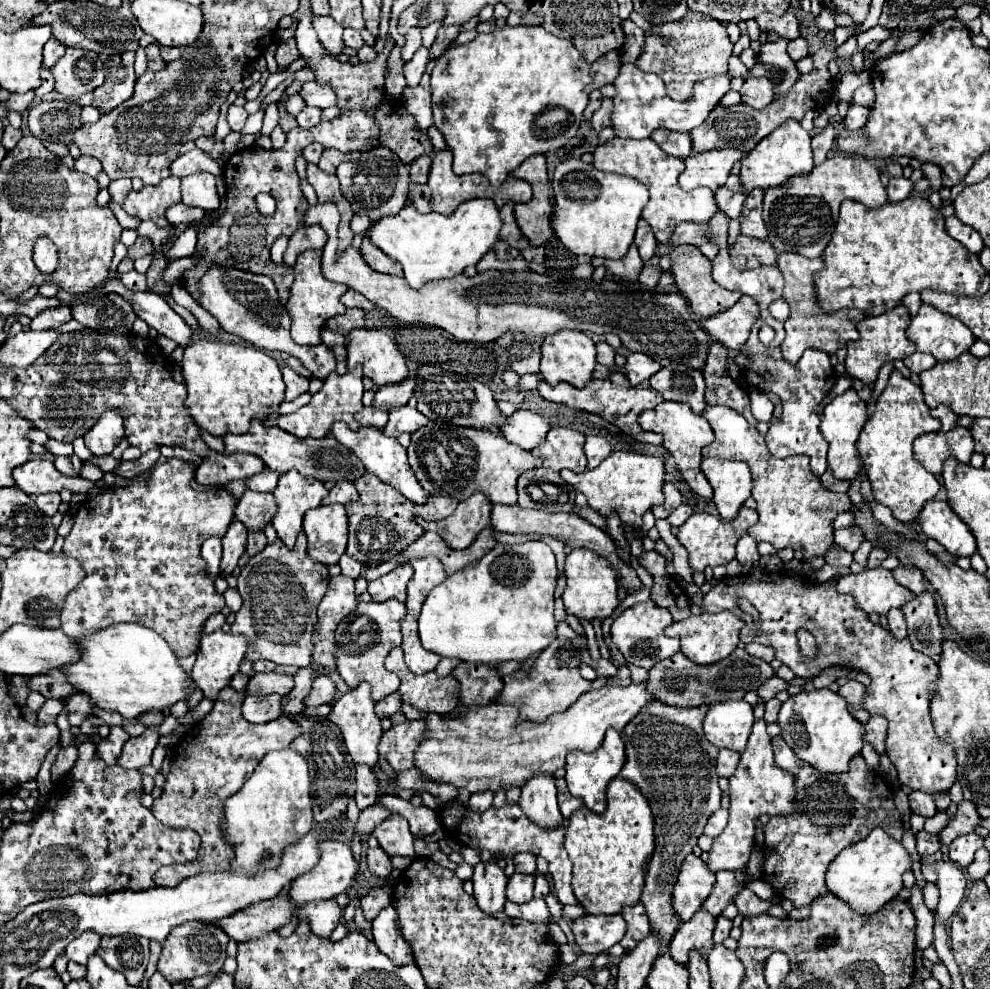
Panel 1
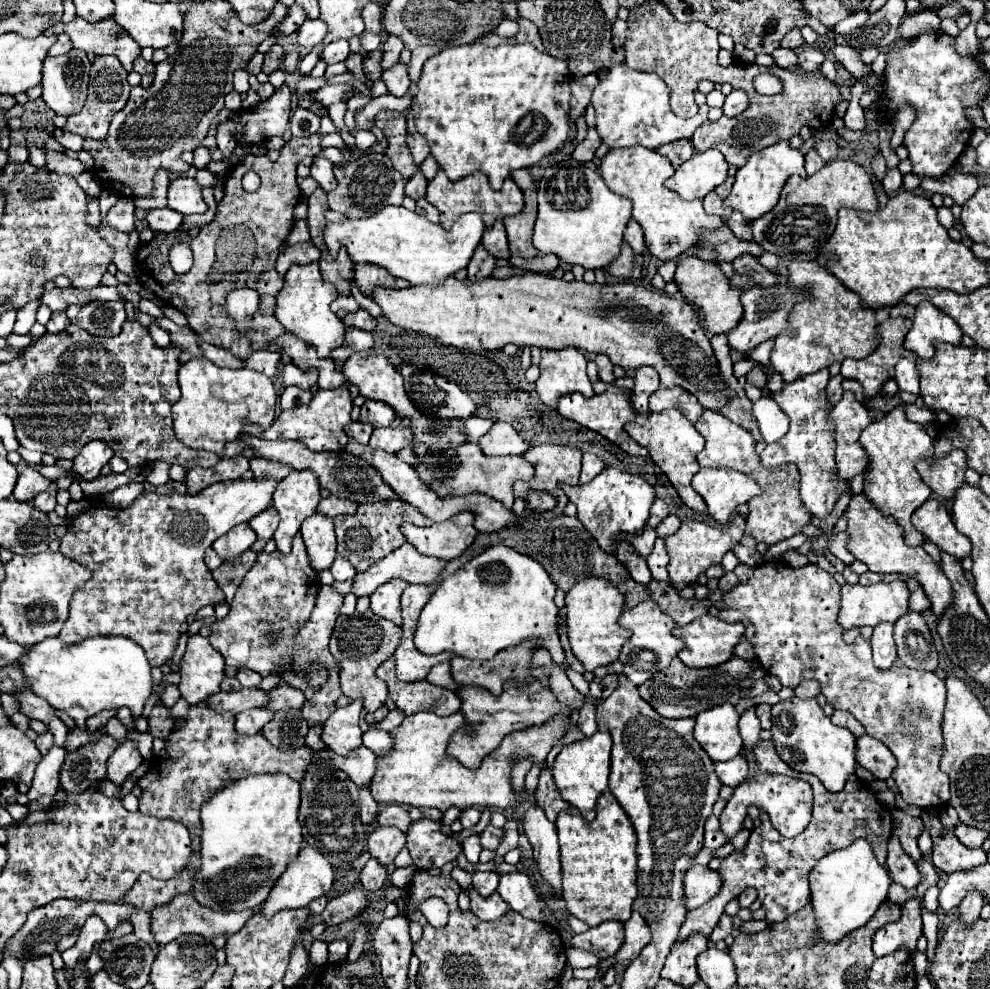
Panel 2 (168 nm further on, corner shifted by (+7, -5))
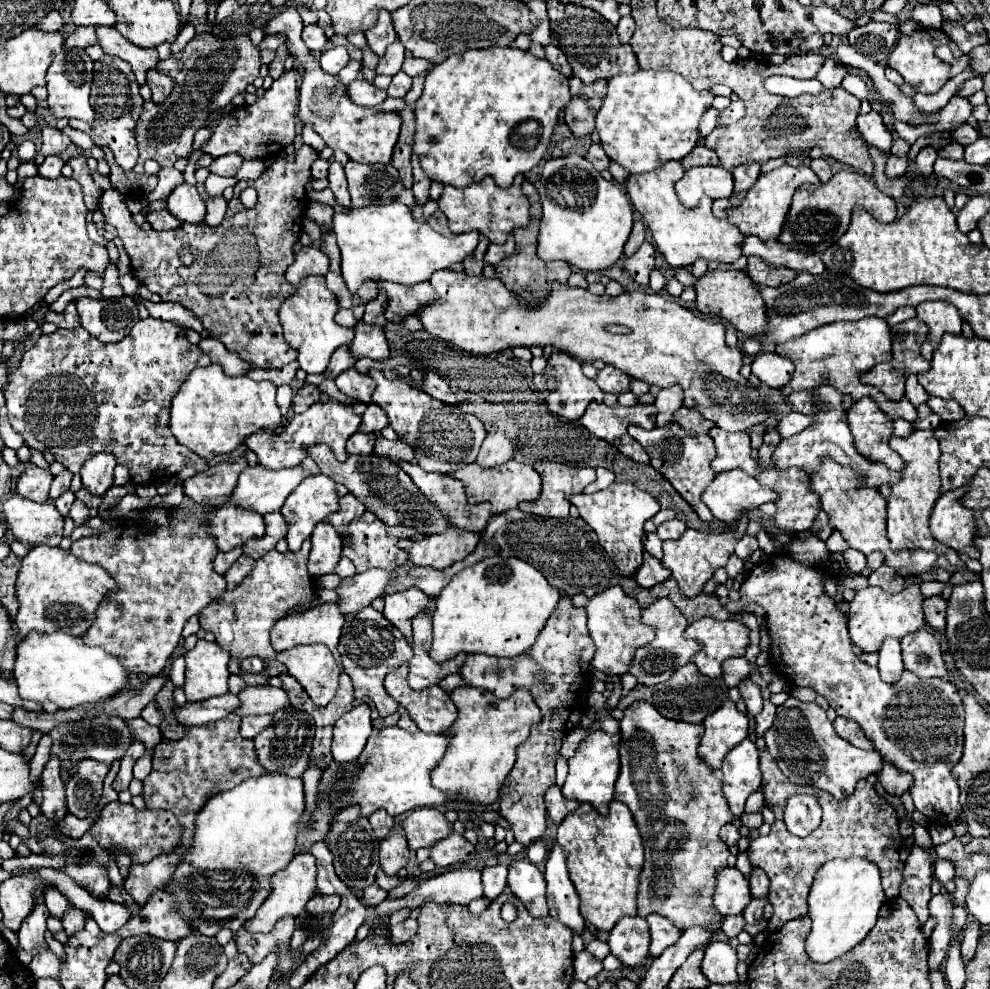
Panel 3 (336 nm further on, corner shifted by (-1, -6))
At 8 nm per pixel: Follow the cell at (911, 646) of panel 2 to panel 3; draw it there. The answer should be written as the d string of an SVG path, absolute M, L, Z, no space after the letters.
M920 628L902 638L904 668L920 678L946 676L946 664L942 658L940 642L926 628Z

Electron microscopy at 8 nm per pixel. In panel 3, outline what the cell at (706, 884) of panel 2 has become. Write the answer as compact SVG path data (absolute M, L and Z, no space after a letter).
M722 868L716 878L716 886L712 894L714 908L722 916L740 914L744 906L750 902L750 898L752 896L750 896L748 880L738 872L738 868Z

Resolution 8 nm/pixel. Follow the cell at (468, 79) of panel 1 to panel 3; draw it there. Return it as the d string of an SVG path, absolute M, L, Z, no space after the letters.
M492 46L492 48L486 48L486 50L466 50L462 54L452 54L450 58L446 58L444 62L436 64L428 76L426 76L426 82L424 82L424 92L420 96L420 100L416 102L416 134L414 134L414 154L420 156L420 164L424 168L424 172L432 178L432 180L438 180L442 184L450 184L450 186L456 186L456 188L464 188L468 186L470 182L480 182L484 176L492 176L494 182L500 186L500 188L508 188L514 180L516 174L526 174L530 172L546 154L548 150L548 144L552 140L552 134L554 134L554 128L558 126L558 114L562 108L566 108L568 104L572 102L572 92L570 92L570 86L568 86L568 78L564 74L560 74L548 60L544 58L536 58L532 56L530 52L524 52L524 50L518 50L514 46L506 46L506 48L500 48L500 46Z

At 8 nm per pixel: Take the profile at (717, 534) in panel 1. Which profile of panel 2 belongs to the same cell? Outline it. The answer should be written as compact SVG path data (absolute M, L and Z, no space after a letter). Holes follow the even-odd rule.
M736 515L736 525L724 527L724 529L716 529L710 527L702 521L686 521L682 523L682 527L672 535L666 537L666 551L670 555L670 563L668 563L668 573L670 573L670 583L676 589L684 589L686 585L694 583L698 579L700 573L704 573L710 565L720 565L722 557L726 551L730 551L734 547L734 543L740 541L740 537L744 535L744 517ZM734 531L736 531L736 539L734 539Z

